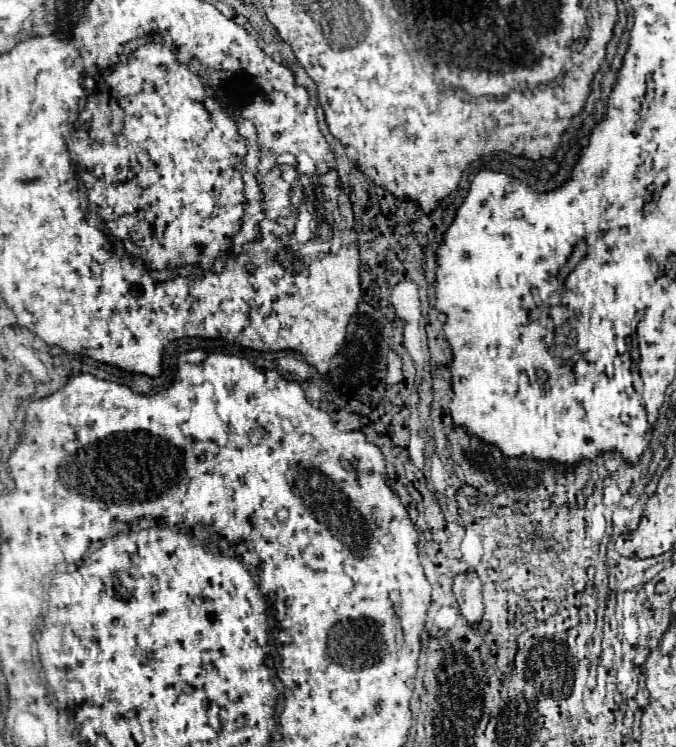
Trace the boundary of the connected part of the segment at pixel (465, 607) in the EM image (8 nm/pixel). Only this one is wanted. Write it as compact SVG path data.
M475 571L459 573L453 581L453 593L461 607L461 613L467 621L479 623L483 615L483 599L481 599L481 579Z

